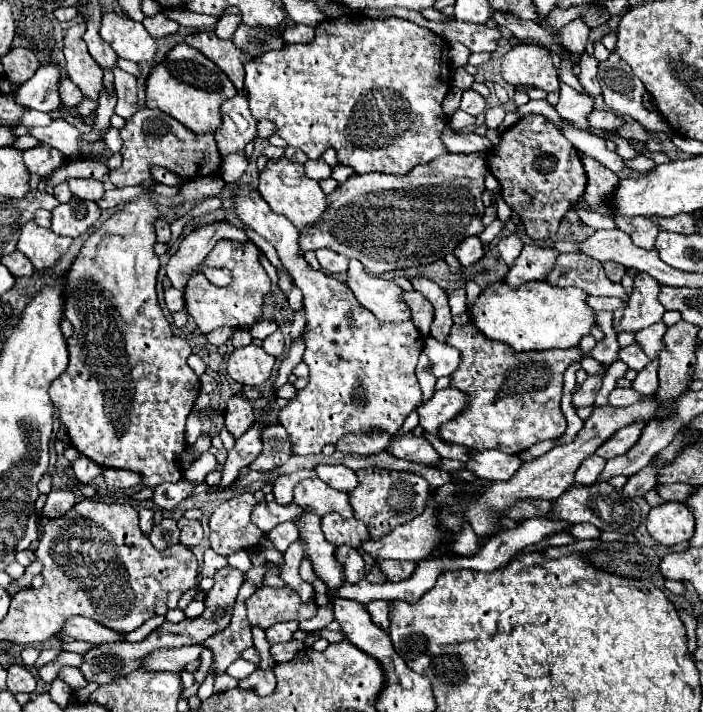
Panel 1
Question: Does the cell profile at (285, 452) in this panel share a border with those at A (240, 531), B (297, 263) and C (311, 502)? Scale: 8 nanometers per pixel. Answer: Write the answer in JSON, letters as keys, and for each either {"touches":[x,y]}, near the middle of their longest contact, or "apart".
{"A":"apart","B":{"touches":[288,437]},"C":"apart"}

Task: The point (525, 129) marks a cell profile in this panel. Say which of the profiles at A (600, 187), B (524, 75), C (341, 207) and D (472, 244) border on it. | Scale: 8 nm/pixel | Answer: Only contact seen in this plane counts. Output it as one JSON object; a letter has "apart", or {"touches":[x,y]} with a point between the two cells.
{"A":{"touches":[586,174]},"B":"apart","C":{"touches":[487,161]},"D":"apart"}

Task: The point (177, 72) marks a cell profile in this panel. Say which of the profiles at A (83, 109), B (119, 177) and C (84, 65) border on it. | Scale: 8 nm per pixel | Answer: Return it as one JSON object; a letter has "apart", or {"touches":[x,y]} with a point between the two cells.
{"A":"apart","B":{"touches":[178,121]},"C":"apart"}

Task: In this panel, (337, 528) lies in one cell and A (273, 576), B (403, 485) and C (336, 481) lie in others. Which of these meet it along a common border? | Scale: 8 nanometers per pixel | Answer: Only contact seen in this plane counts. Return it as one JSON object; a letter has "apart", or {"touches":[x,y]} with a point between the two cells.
{"A":"apart","B":{"touches":[364,525]},"C":"apart"}

